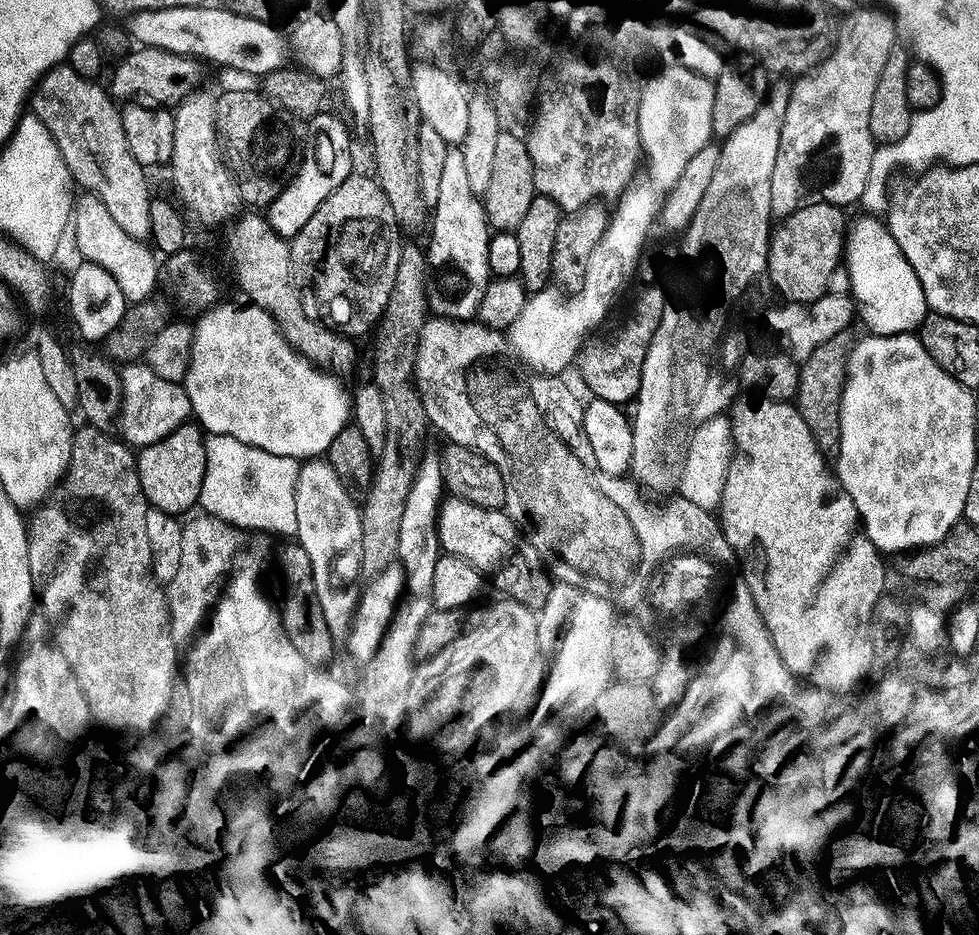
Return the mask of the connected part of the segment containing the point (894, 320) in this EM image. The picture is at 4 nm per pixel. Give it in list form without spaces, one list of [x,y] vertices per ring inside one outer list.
[[[853,198],[839,209],[836,221],[836,238],[832,243],[832,262],[834,276],[840,279],[839,291],[852,308],[857,321],[869,332],[906,332],[913,326],[919,325],[920,316],[926,307],[922,294],[922,282],[918,282],[918,274],[910,266],[903,252],[896,247],[896,242],[888,227],[883,223],[871,207],[866,208],[858,198]]]

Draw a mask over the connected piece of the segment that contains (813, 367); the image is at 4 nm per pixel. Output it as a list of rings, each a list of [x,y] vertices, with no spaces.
[[[835,336],[834,338],[826,338],[826,342],[822,342],[822,346],[818,346],[818,350],[814,350],[814,354],[803,357],[796,365],[796,373],[794,374],[794,382],[792,383],[792,391],[790,399],[794,410],[798,414],[798,418],[802,418],[802,424],[811,442],[815,445],[821,457],[832,458],[836,455],[836,438],[833,428],[833,404],[836,401],[836,388],[839,382],[839,370],[843,366],[843,359],[847,356],[849,341],[844,336]]]

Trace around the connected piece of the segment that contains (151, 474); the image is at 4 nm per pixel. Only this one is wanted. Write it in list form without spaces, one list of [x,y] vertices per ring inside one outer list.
[[[192,430],[175,432],[172,436],[161,436],[151,439],[148,446],[139,449],[136,457],[136,473],[138,474],[138,486],[142,486],[144,503],[149,508],[166,510],[166,514],[183,518],[197,507],[199,498],[200,484],[204,476],[204,447],[201,437],[198,438],[192,433]]]

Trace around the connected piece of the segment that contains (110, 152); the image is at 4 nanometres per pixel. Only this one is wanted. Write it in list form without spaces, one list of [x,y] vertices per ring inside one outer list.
[[[61,70],[40,87],[34,108],[37,113],[40,111],[39,119],[47,125],[64,152],[77,185],[89,188],[95,194],[98,202],[102,202],[103,208],[109,212],[114,226],[126,234],[129,242],[134,242],[140,252],[152,254],[158,247],[145,169],[126,154],[126,146],[122,146],[118,134],[116,113],[98,89],[96,84],[83,84],[71,72]]]

